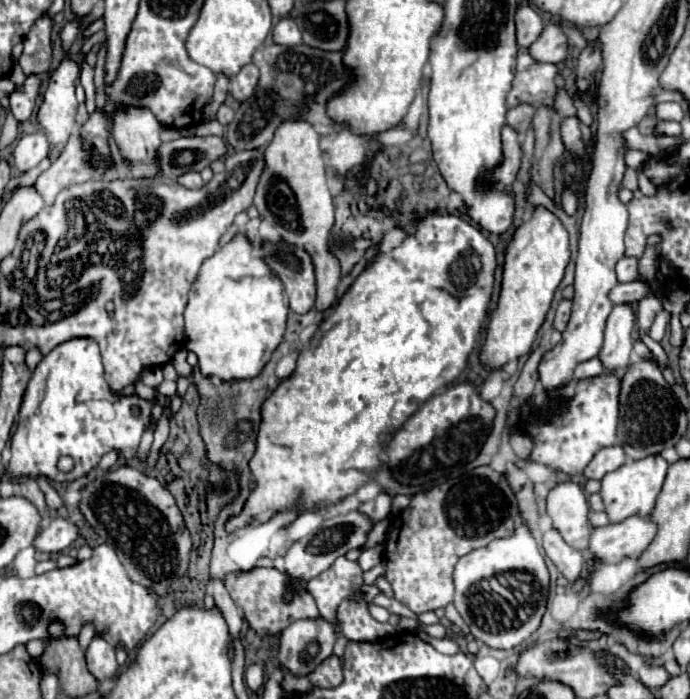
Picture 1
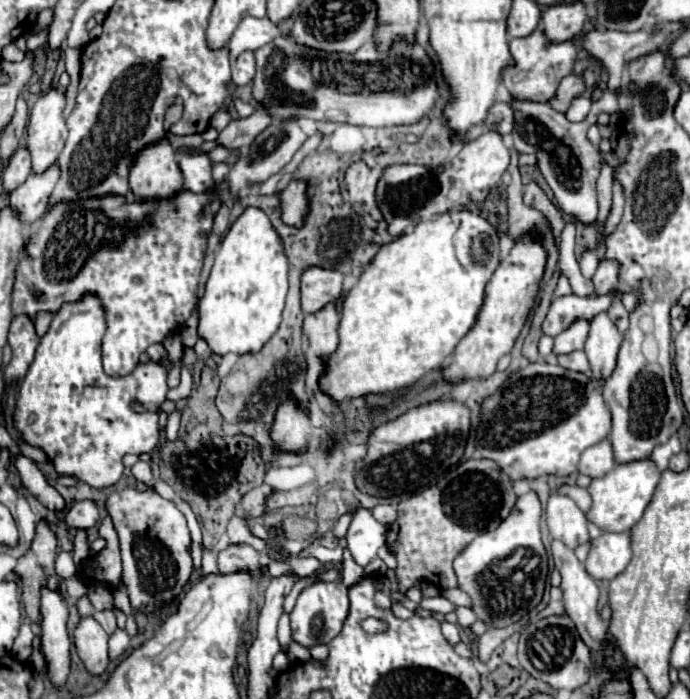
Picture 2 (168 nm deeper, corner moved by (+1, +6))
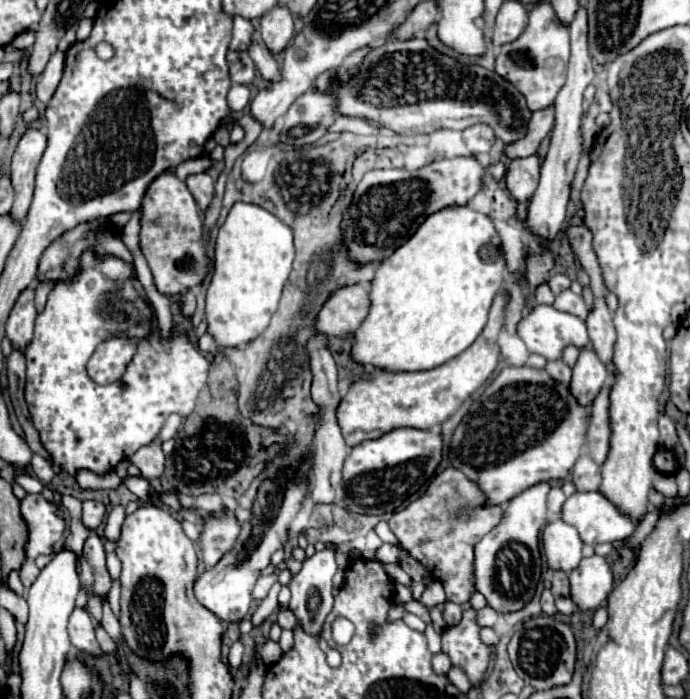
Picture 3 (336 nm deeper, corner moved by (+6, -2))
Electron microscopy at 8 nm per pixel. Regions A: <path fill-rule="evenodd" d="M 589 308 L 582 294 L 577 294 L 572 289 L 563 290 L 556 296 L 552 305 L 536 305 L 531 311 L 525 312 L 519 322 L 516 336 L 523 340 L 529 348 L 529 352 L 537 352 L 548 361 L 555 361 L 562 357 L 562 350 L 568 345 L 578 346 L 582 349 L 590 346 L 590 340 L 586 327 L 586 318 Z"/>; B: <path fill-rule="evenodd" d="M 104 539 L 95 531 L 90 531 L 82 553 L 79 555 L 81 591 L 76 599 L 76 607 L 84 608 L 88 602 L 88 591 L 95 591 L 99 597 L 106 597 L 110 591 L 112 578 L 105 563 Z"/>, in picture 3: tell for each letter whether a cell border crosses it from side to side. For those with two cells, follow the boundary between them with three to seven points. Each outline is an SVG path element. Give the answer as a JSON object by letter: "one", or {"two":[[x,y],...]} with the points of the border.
{"A":{"two":[[552,305],[557,309],[581,317],[585,321]]},"B":"one"}

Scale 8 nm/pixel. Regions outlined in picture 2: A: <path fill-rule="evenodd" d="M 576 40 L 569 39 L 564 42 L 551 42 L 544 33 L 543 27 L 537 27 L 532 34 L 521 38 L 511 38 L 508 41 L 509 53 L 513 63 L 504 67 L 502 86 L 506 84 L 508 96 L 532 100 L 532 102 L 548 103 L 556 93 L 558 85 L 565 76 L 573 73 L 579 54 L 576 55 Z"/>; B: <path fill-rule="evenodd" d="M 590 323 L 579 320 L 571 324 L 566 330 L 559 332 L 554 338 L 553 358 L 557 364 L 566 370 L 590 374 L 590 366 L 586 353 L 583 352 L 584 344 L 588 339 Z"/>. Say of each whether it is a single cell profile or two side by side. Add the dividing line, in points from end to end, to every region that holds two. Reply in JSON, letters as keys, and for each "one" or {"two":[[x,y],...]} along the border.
{"A":"one","B":{"two":[[582,350],[575,349],[568,353],[559,353],[553,356]]}}

